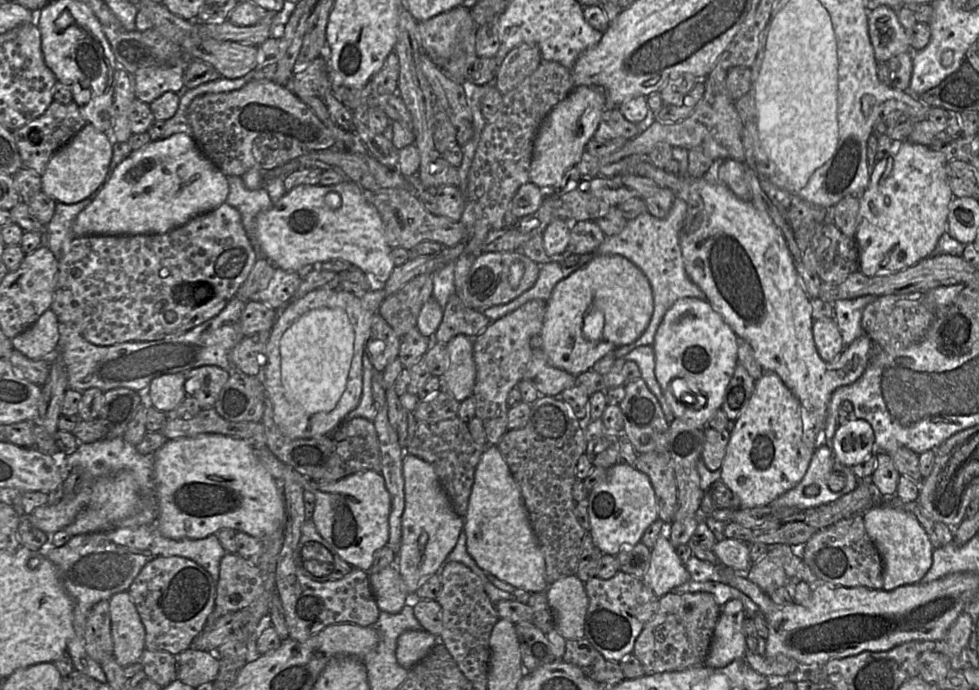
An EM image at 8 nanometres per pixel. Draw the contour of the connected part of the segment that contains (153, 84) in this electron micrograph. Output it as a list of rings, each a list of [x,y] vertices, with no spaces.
[[[187,62],[172,66],[150,66],[132,74],[137,99],[150,104],[165,92],[183,93],[183,75]]]

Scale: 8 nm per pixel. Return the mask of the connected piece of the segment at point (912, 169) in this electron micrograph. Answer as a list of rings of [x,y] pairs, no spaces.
[[[901,141],[898,151],[878,162],[870,173],[870,182],[860,195],[855,241],[859,252],[859,271],[865,276],[897,273],[927,258],[947,228],[948,205],[953,199],[947,182],[947,161],[929,146]]]

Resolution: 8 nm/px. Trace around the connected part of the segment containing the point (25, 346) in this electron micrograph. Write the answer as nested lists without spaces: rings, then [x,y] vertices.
[[[48,309],[39,319],[11,342],[13,348],[30,359],[43,359],[56,355],[60,338],[60,323]]]

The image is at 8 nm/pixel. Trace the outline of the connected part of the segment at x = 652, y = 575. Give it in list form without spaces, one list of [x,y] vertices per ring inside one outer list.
[[[664,523],[651,549],[651,559],[643,582],[660,598],[690,580],[690,574],[681,562],[670,540],[670,524]]]

